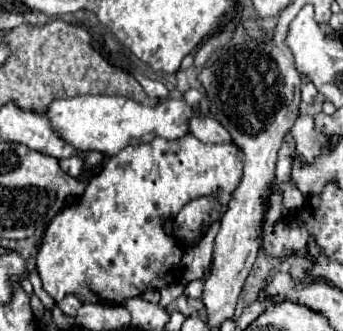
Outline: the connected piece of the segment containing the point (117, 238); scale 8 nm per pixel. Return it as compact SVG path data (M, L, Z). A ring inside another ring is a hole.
M185 135L179 141L165 141L165 139L153 139L153 143L145 143L145 145L133 145L133 147L125 147L121 153L117 153L115 157L109 157L103 165L103 169L89 181L85 193L79 197L77 205L71 205L69 209L59 211L59 215L49 223L43 239L41 239L41 247L37 253L37 271L43 283L43 289L59 303L65 295L75 295L83 305L85 303L97 303L97 305L123 305L127 299L131 297L139 297L143 295L145 289L161 289L167 283L173 281L173 269L179 265L183 251L179 247L175 247L173 239L169 235L165 235L161 219L163 217L175 217L177 211L181 211L181 207L185 207L185 203L189 203L189 199L195 199L197 195L209 195L209 191L225 191L225 203L223 209L227 207L229 195L233 193L233 187L237 187L237 183L241 181L241 167L243 167L243 151L235 145L213 145L213 143L201 143L197 137L193 135Z

